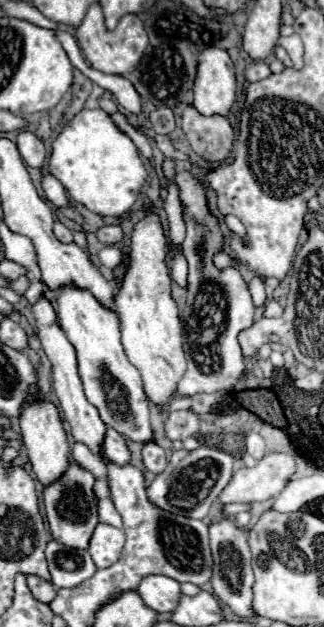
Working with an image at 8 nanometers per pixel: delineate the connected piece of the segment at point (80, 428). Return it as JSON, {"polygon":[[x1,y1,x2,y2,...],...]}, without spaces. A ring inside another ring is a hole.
{"polygon":[[41,298,35,306,33,306,33,316,37,320,37,330,39,330,39,340,43,344,45,354,49,356,51,364,53,364,53,388,55,394,61,402,61,412,65,416,65,420,71,424,71,434,77,442,87,444,97,456,101,456,101,444,103,444,103,434,105,434,105,424,99,418,99,412,95,406,91,406,85,398,83,392,83,384,81,378,77,374,77,358,75,358,75,348,71,346,71,342,67,340,67,336,63,334,63,330,57,324,57,316,53,306,49,304,47,298]]}

